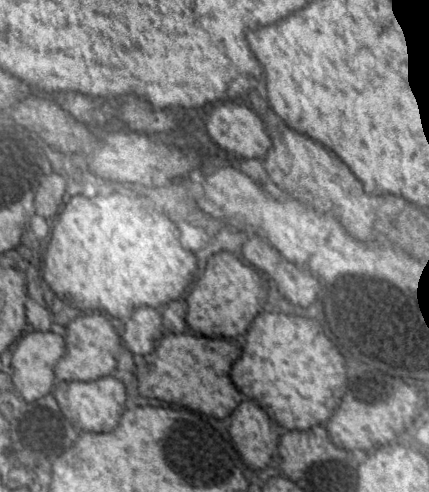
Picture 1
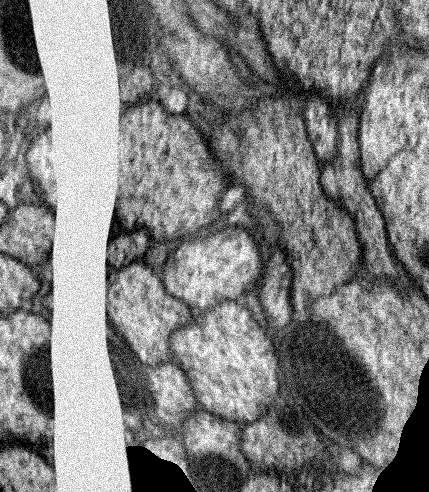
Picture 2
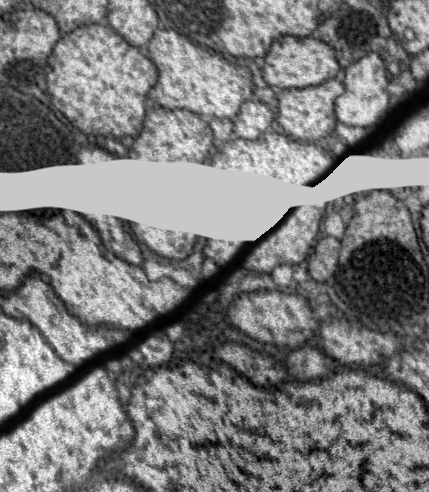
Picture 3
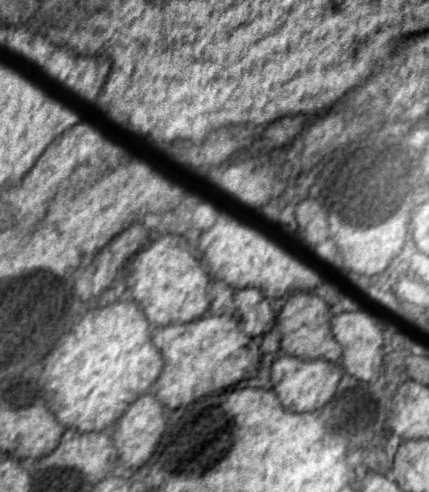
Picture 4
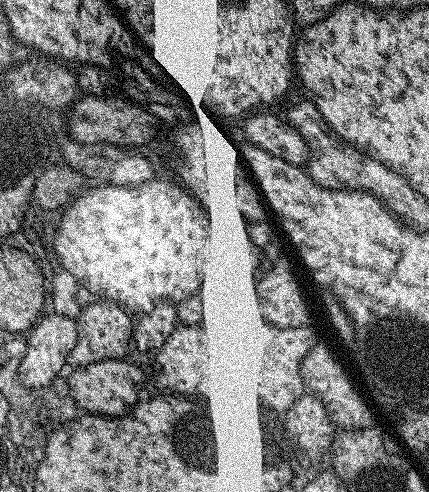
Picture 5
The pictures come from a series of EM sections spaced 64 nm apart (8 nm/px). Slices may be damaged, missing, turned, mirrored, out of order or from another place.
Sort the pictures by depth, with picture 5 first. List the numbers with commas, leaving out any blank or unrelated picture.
5, 2, 3, 4, 1

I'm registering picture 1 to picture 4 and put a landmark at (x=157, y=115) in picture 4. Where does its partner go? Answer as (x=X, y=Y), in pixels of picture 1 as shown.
(x=198, y=83)

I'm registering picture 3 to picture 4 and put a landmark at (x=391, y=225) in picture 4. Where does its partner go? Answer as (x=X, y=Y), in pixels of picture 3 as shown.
(x=398, y=236)

